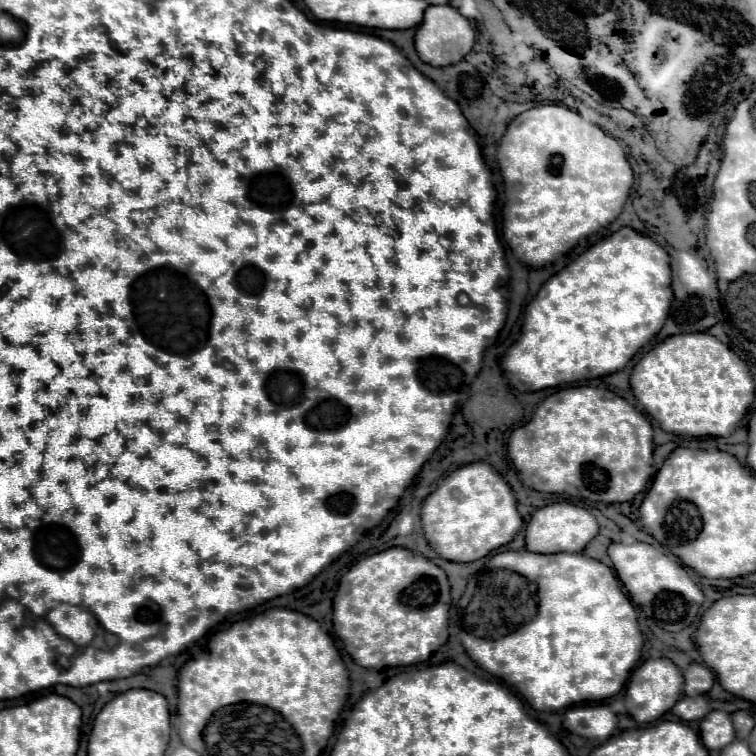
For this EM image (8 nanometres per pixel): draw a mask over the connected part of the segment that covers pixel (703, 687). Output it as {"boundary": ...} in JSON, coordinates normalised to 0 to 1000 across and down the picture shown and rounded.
{"boundary":[[[914,878],[906,889],[906,921],[925,921],[925,918],[935,918],[943,907],[943,889],[930,881],[930,878]]]}

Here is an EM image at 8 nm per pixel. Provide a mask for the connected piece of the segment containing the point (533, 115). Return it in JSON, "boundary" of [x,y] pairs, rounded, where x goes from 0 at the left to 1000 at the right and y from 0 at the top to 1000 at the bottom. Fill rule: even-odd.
{"boundary":[[[716,138],[716,140],[708,140],[692,151],[687,151],[671,169],[668,180],[663,183],[663,190],[660,190],[660,198],[657,198],[657,214],[660,214],[660,222],[663,222],[663,233],[665,233],[665,241],[668,241],[668,249],[671,249],[671,270],[665,275],[665,315],[668,320],[673,323],[673,328],[679,331],[679,336],[697,352],[702,354],[718,354],[721,349],[729,349],[737,339],[745,339],[750,336],[769,315],[774,312],[782,312],[787,310],[792,302],[800,302],[806,299],[824,278],[827,272],[827,265],[832,262],[832,254],[835,254],[835,243],[837,243],[837,225],[827,209],[827,201],[821,196],[821,190],[800,177],[792,167],[776,161],[769,156],[766,148],[761,146],[753,146],[750,140],[745,138]]]}

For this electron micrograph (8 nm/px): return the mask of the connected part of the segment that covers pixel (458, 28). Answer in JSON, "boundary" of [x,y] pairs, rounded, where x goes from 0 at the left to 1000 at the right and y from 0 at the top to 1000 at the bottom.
{"boundary":[[[567,8],[562,13],[562,24],[549,42],[549,63],[554,77],[570,87],[597,87],[612,79],[615,71],[623,69],[628,56],[628,42],[615,21],[610,21],[599,8]]]}

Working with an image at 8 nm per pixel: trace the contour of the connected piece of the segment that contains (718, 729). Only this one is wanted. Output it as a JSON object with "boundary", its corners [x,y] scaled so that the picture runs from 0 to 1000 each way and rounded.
{"boundary":[[[940,939],[935,950],[927,952],[927,981],[938,992],[954,992],[972,979],[972,966],[967,947],[956,939]]]}

